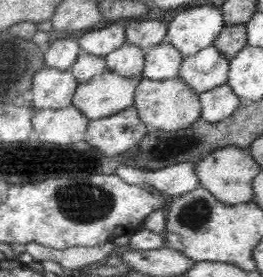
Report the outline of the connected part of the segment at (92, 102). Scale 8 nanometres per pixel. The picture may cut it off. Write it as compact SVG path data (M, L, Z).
M107 69L80 84L71 105L80 109L90 120L122 111L133 105L134 93L142 77L142 73L124 77Z

